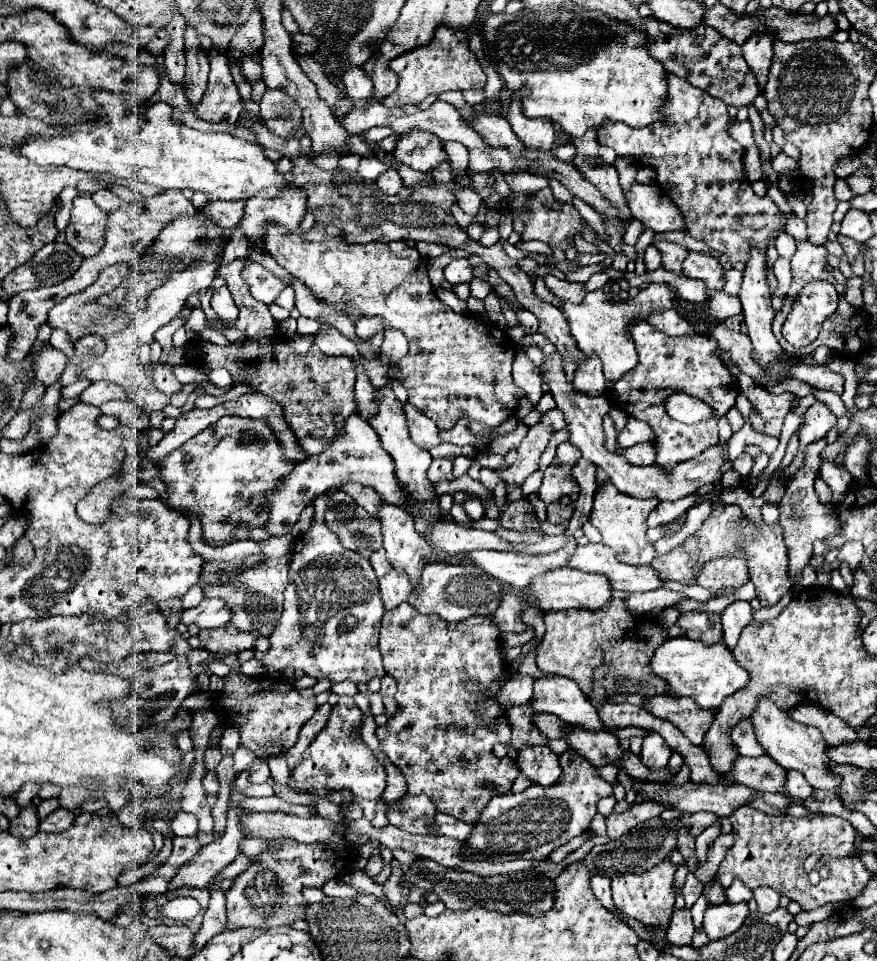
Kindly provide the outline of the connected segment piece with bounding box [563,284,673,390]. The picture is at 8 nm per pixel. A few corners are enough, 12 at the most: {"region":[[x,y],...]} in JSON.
{"region":[[667,284],[635,300],[609,302],[603,290],[563,302],[585,356],[599,356],[607,390],[633,366],[629,328],[673,308]]}

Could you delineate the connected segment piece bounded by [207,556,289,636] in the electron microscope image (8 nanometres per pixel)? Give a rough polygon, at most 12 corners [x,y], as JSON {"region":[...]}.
{"region":[[289,556],[265,560],[207,598],[233,606],[239,630],[269,636],[289,584]]}

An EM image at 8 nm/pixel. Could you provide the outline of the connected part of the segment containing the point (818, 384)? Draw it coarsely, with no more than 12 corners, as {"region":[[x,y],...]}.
{"region":[[791,366],[791,376],[819,390],[843,392],[843,378],[827,366]]}

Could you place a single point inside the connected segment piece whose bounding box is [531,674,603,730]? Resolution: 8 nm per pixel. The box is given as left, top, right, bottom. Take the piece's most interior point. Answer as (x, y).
(551, 693)

